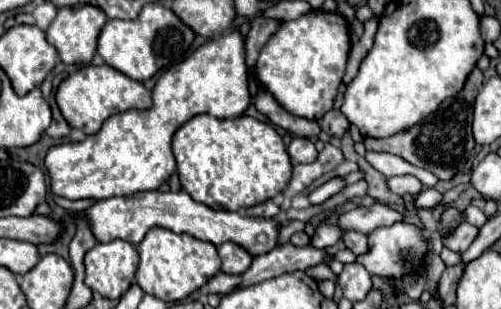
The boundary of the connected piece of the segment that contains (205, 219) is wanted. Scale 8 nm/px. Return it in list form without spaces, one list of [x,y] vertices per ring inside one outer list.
[[[147,191],[147,193],[135,193],[131,197],[109,197],[109,199],[97,201],[93,207],[89,207],[87,211],[81,211],[77,215],[83,215],[89,221],[97,241],[101,241],[101,243],[107,243],[113,239],[139,243],[149,229],[163,227],[163,229],[169,229],[175,233],[189,233],[201,241],[209,241],[213,245],[233,241],[233,243],[241,245],[247,253],[251,253],[253,257],[271,251],[277,243],[277,233],[279,233],[277,219],[255,219],[255,217],[247,217],[243,213],[215,211],[207,205],[193,201],[185,191],[177,191],[177,193]]]

